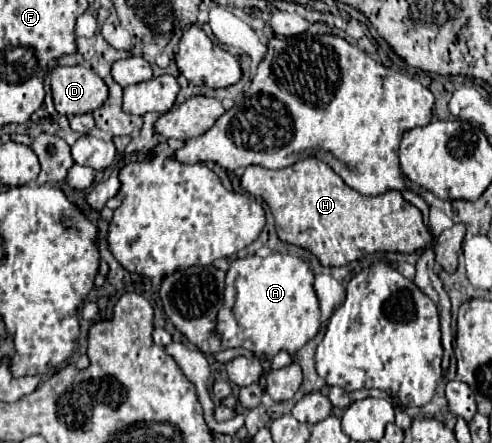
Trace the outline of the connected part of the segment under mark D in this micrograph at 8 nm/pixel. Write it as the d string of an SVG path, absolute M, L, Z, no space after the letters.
M82 65L54 67L52 97L60 115L92 113L108 99L108 87L92 69Z

